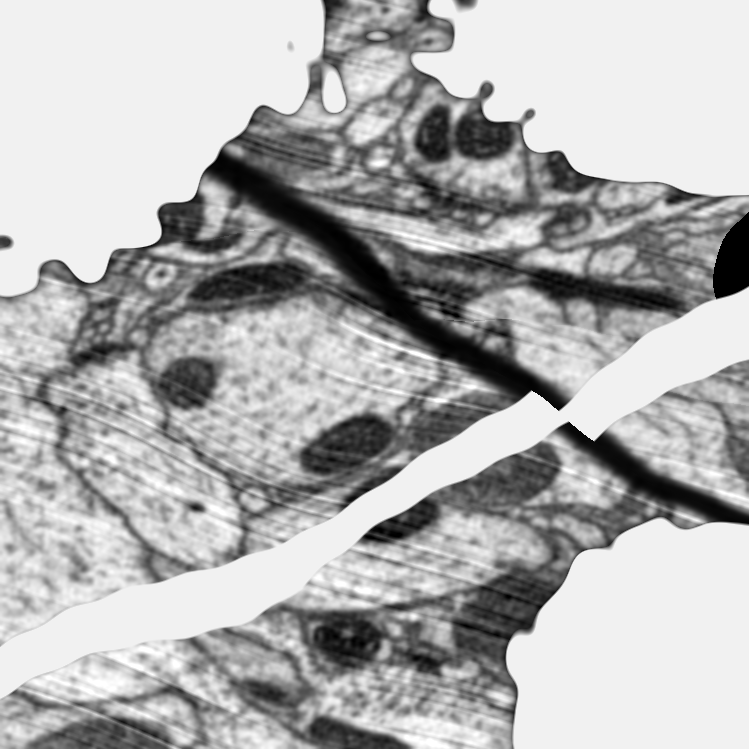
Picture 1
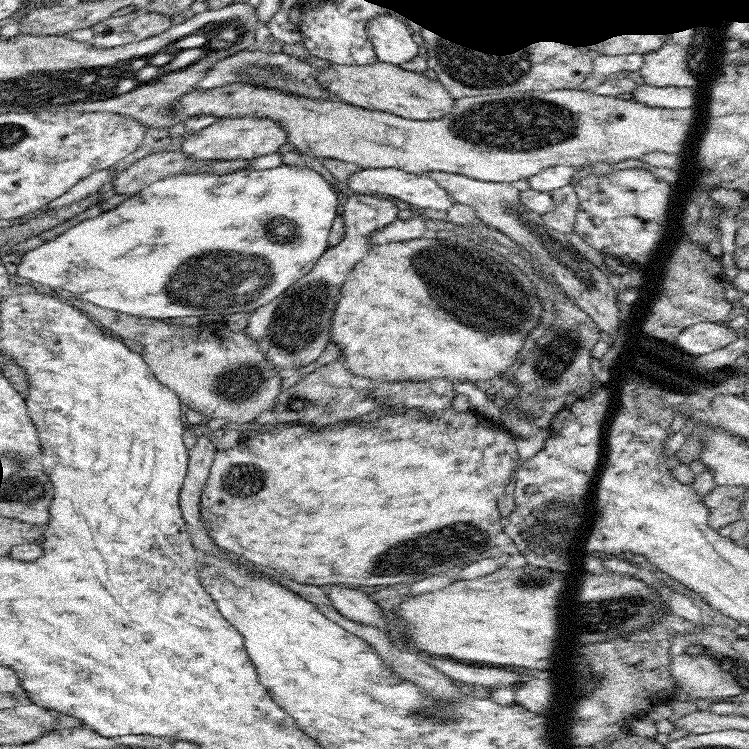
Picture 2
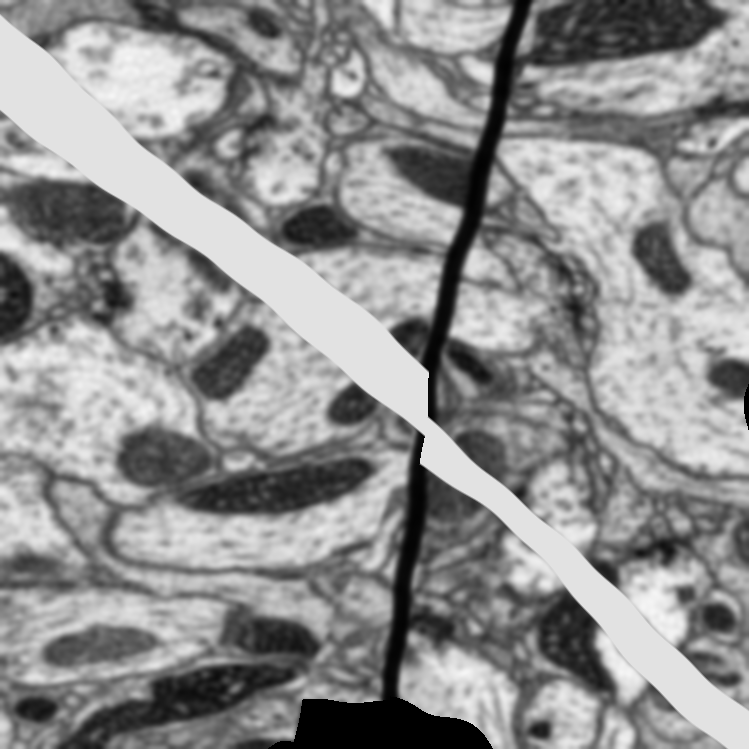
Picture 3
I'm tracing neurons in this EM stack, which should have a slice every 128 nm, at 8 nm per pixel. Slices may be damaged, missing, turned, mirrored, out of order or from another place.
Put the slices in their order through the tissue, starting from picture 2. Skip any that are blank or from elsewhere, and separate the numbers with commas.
2, 1, 3

